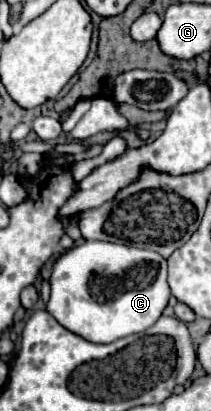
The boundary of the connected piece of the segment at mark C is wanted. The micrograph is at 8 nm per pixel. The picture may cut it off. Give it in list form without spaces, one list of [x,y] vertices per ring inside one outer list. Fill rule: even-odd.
[[[84,242],[66,250],[52,266],[48,314],[72,334],[108,344],[152,326],[168,304],[170,288],[166,282],[166,260],[144,248],[114,242]]]

